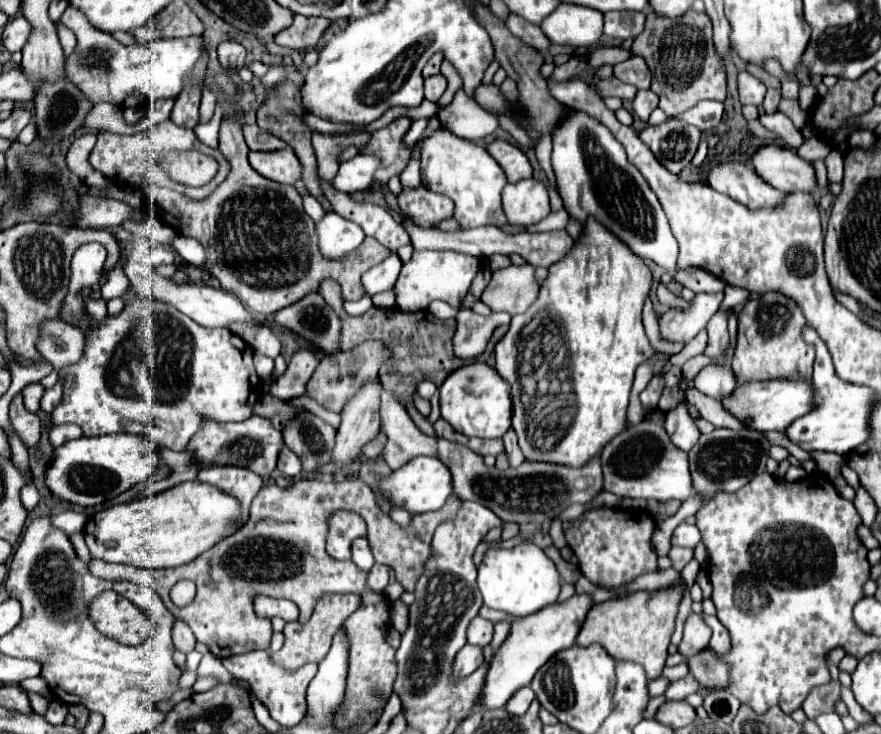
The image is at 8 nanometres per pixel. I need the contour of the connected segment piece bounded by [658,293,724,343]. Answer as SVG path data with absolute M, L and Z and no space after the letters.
M698 293L690 309L668 309L658 317L660 337L664 341L688 343L706 327L710 317L720 309L724 293Z

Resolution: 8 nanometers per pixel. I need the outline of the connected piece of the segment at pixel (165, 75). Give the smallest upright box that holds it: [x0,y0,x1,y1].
[62,7,200,109]

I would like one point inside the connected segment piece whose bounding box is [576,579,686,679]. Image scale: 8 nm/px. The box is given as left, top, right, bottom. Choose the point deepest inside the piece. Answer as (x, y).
(637, 628)

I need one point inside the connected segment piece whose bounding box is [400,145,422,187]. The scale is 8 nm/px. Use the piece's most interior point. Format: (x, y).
(411, 177)

